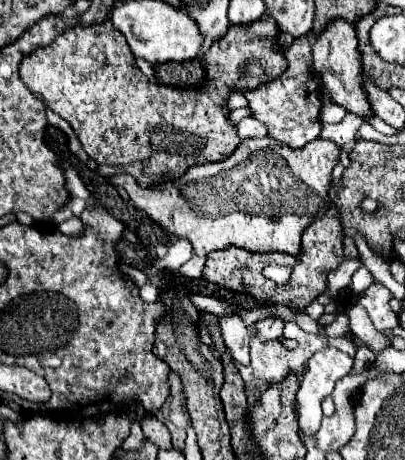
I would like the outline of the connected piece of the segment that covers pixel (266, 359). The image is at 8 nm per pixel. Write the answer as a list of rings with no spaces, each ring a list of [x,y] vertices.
[[[299,329],[299,343],[295,349],[287,349],[283,347],[283,343],[279,341],[271,341],[271,343],[259,343],[259,339],[251,337],[251,367],[253,367],[253,377],[255,377],[255,383],[263,389],[275,385],[275,383],[283,383],[283,379],[287,379],[289,375],[299,375],[305,371],[305,365],[307,361],[311,359],[313,353],[321,351],[323,347],[337,347],[341,351],[345,351],[347,355],[355,355],[357,347],[355,343],[349,339],[349,337],[319,337],[319,335],[311,335],[311,333],[305,333],[303,329]]]

